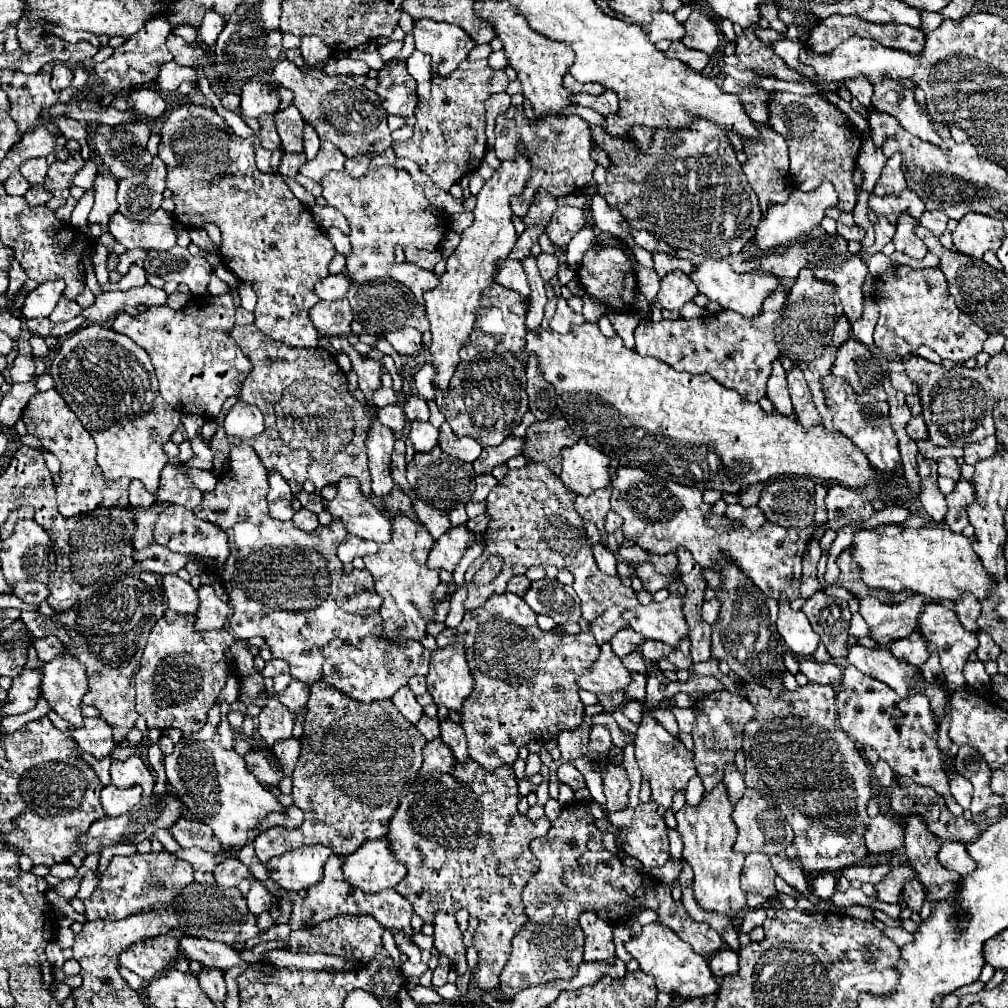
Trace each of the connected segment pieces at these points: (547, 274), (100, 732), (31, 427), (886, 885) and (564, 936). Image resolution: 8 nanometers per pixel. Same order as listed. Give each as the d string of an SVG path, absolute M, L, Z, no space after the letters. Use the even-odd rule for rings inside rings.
M540 253L538 255L538 269L544 281L550 281L556 275L558 269L558 257L556 255L548 255L548 253Z
M86 717L84 727L72 727L72 737L82 751L94 755L96 759L110 757L112 749L116 747L112 741L110 725L100 717Z
M56 389L36 393L22 417L26 431L34 437L40 439L46 451L54 453L62 461L62 471L60 471L60 485L56 487L58 493L58 509L64 517L76 517L82 513L90 513L94 509L106 509L106 507L130 507L128 503L128 479L118 479L118 481L106 481L102 477L102 471L98 469L96 463L96 445L90 433L82 427L74 411L66 405L66 401L56 393Z
M900 865L900 867L892 869L892 871L876 885L876 889L878 889L876 899L878 899L878 901L884 901L884 903L896 903L900 891L902 891L902 883L904 883L908 877L914 877L914 871L912 871L910 867Z
M574 801L564 807L562 815L552 823L550 833L544 839L534 839L530 849L540 861L540 871L522 891L528 923L512 939L512 955L500 975L500 991L504 995L514 997L522 989L544 985L554 979L572 979L576 975L578 965L582 963L584 945L584 933L578 925L582 911L596 911L610 925L618 925L632 917L634 911L652 909L660 913L660 923L674 929L674 933L686 939L696 953L710 957L722 949L720 935L706 923L694 921L686 913L682 901L670 897L668 885L630 867L624 871L622 861L604 849L602 831L594 825L588 805ZM614 861L618 861L618 865L614 865Z

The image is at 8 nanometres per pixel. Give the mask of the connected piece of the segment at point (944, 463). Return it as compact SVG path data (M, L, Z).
M942 457L938 459L938 475L940 477L952 477L954 481L960 479L960 467L954 457Z

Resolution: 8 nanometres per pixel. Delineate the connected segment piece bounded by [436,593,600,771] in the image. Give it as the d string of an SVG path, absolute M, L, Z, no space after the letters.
M494 595L486 601L484 607L474 609L464 615L462 623L456 629L444 629L436 637L438 647L452 645L454 641L462 641L466 647L466 659L470 671L474 673L474 691L464 701L462 707L462 729L468 737L468 753L474 761L478 761L486 771L494 771L502 765L512 765L518 757L518 747L528 745L530 741L546 743L556 739L556 735L564 729L574 729L584 719L584 705L578 697L576 677L586 673L590 663L598 657L600 647L590 631L580 631L578 635L558 637L554 631L542 631L536 623L536 613L528 607L528 603L514 595Z

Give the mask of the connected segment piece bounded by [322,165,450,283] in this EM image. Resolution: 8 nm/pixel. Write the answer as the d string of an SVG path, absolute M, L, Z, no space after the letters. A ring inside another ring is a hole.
M394 165L380 167L360 179L352 179L344 171L334 171L322 179L322 189L322 197L328 201L328 205L344 213L352 225L352 253L346 259L346 275L354 283L384 277L394 265L396 245L414 245L418 249L436 251L450 227L450 217L424 197L424 189L412 181L408 171L396 169Z

